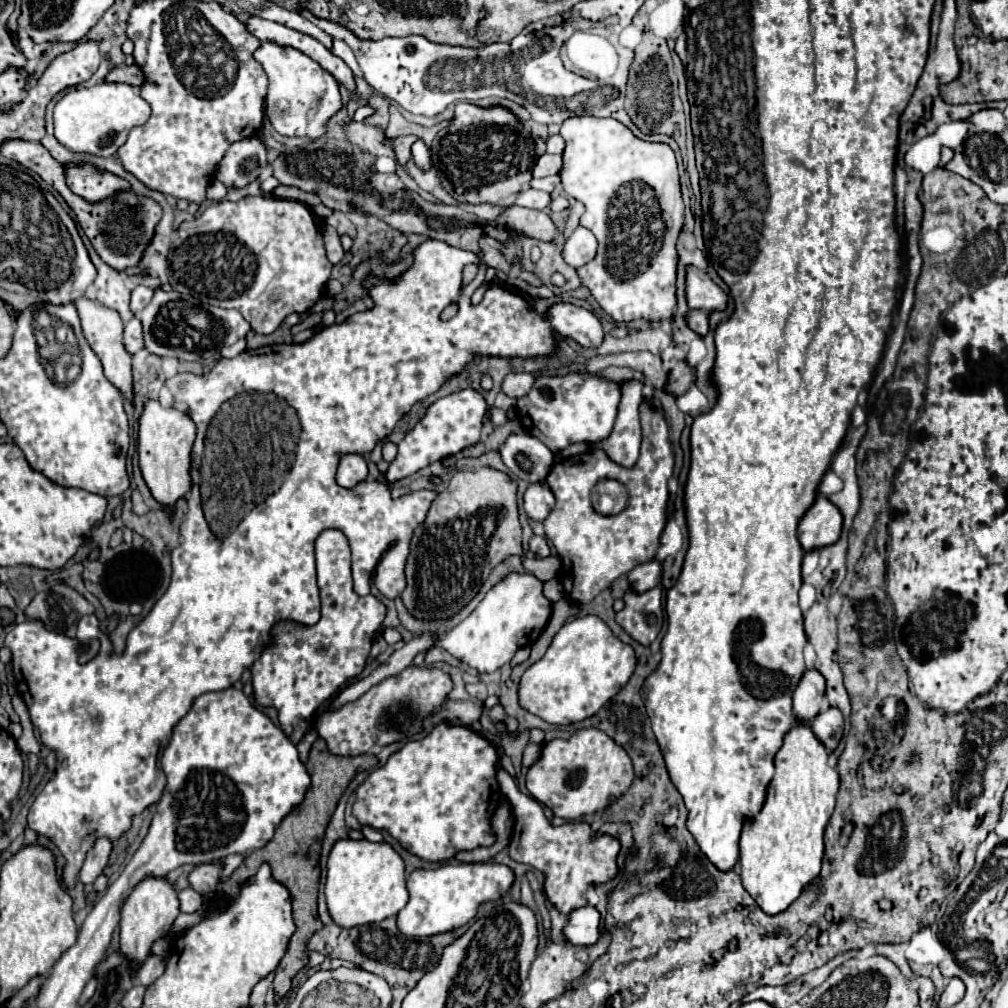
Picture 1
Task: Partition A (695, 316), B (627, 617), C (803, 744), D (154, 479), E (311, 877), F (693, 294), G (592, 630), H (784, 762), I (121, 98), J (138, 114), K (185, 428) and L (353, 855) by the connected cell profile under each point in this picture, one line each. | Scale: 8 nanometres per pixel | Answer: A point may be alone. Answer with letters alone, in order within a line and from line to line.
A
B
C H
D K
E
F
G
I J
L

